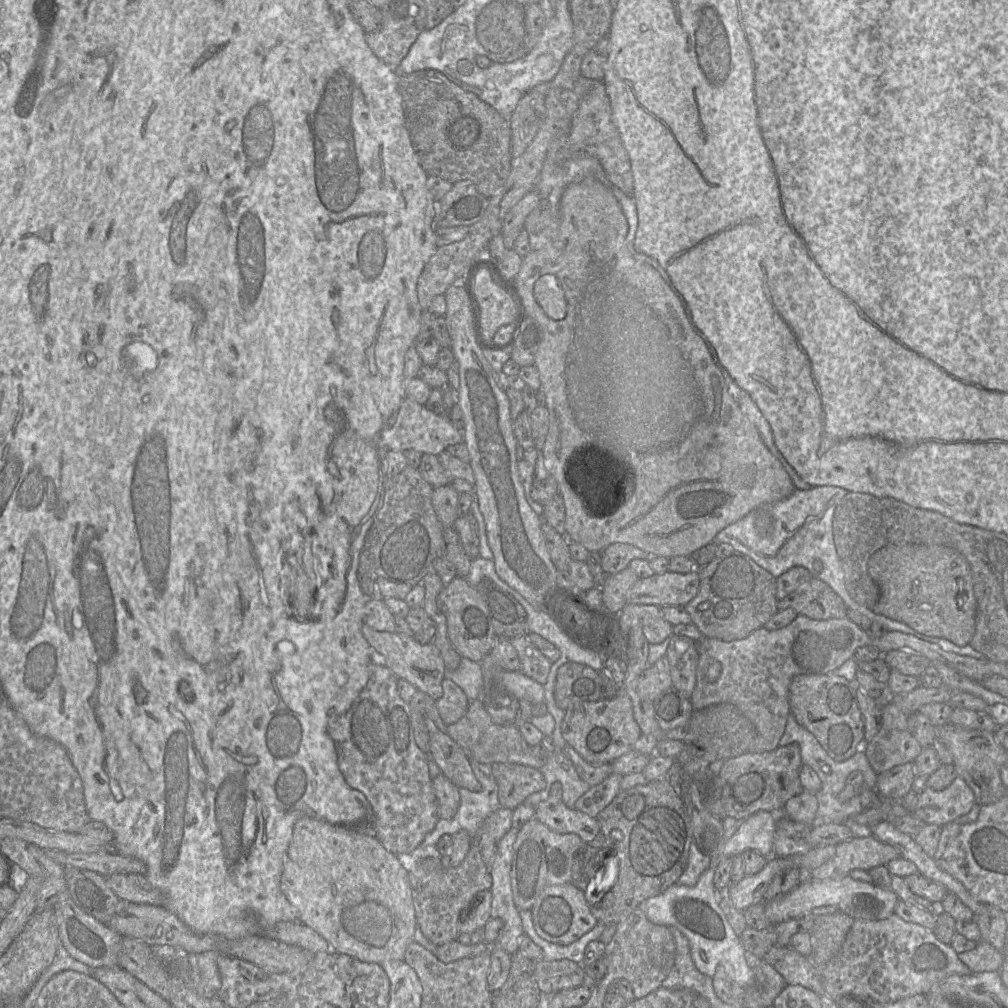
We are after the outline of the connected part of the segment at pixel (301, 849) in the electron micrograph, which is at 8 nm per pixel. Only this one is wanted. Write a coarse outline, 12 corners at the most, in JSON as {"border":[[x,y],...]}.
{"border":[[301,817],[280,888],[332,951],[404,960],[409,871]]}

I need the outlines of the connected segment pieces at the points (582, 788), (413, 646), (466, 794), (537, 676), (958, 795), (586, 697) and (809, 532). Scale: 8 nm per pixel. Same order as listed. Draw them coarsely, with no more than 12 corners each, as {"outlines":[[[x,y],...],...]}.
{"outlines":[[[562,749],[550,754],[539,770],[542,791],[524,802],[533,808],[548,798],[556,782],[562,801],[574,808],[591,787],[580,778]],[[363,624],[372,662],[437,701],[446,667],[439,649]],[[470,764],[481,791],[459,788],[460,805],[439,819],[420,846],[467,831],[474,841],[486,818],[500,808],[489,766]],[[526,635],[510,639],[521,671],[544,685],[552,662]],[[958,776],[924,787],[913,814],[942,827],[968,814],[973,791]],[[578,662],[557,671],[556,705],[601,699],[599,671]],[[835,486],[796,489],[722,529],[778,578],[793,567],[827,583],[849,610],[889,631],[987,659],[857,603],[833,537]]]}

